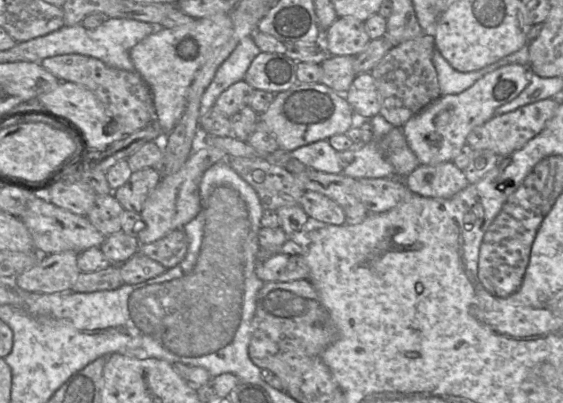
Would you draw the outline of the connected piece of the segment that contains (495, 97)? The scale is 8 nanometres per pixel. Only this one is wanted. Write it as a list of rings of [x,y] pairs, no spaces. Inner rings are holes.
[[[511,63],[485,74],[461,93],[440,96],[402,126],[408,146],[422,165],[452,161],[466,144],[467,135],[493,117],[498,107],[516,98],[529,79],[528,66]]]

